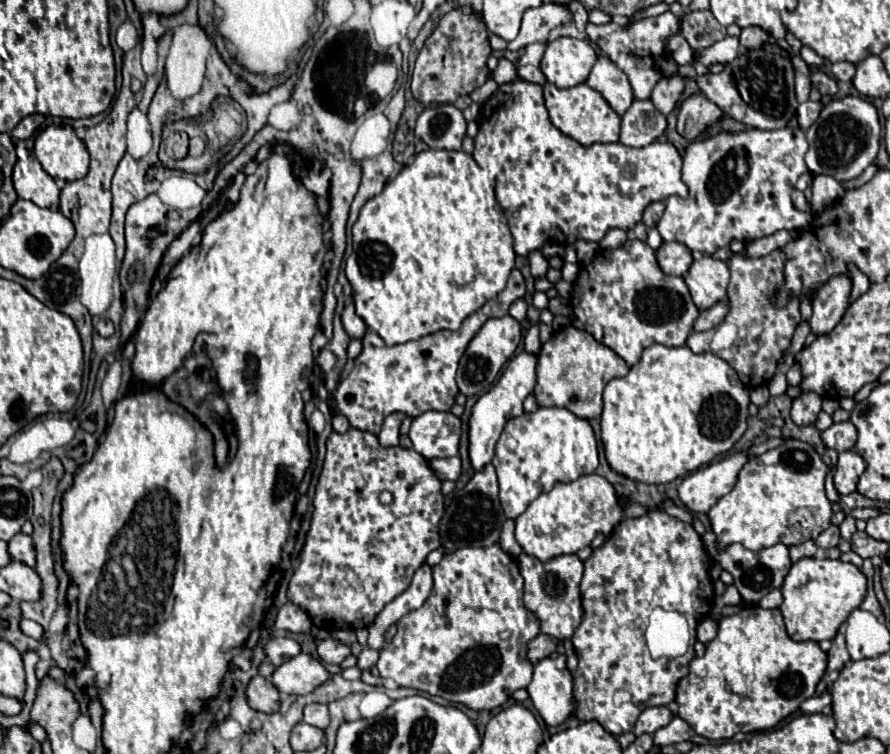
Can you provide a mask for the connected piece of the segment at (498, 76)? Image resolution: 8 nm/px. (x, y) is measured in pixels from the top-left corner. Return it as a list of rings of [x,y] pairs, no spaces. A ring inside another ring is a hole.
[[[500,59],[498,61],[498,67],[494,69],[494,73],[492,73],[492,79],[496,81],[496,83],[508,83],[508,81],[512,81],[516,77],[516,65],[512,63],[512,61],[508,61],[508,59]]]

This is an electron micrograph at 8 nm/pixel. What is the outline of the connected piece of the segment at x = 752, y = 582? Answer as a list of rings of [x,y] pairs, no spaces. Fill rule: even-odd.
[[[706,531],[706,535],[702,537],[702,541],[704,541],[704,547],[706,547],[708,555],[724,571],[728,571],[734,577],[734,585],[740,591],[744,603],[758,603],[766,593],[770,593],[772,589],[782,587],[784,577],[786,577],[788,569],[792,567],[790,557],[788,557],[788,547],[782,545],[782,543],[772,545],[772,547],[766,547],[766,549],[760,549],[758,553],[754,553],[754,551],[748,551],[746,547],[736,545],[736,543],[732,547],[718,547],[716,535],[712,531]]]

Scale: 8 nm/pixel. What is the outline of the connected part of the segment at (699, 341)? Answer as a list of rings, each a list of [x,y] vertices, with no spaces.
[[[710,329],[710,331],[702,331],[702,333],[698,333],[698,331],[694,331],[694,333],[690,333],[690,337],[688,337],[688,347],[694,351],[694,353],[704,353],[704,351],[710,351],[710,339],[712,339],[712,333],[714,333],[714,329]]]

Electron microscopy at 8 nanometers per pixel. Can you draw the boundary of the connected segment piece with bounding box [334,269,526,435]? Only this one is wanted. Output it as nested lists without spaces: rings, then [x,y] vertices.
[[[514,269],[504,291],[496,299],[488,301],[482,309],[472,313],[468,319],[464,319],[458,331],[438,331],[418,341],[388,347],[374,331],[368,329],[362,339],[362,353],[354,359],[354,367],[348,373],[346,381],[342,379],[336,389],[336,413],[346,415],[352,427],[378,435],[384,417],[390,413],[402,411],[410,417],[418,417],[426,411],[450,411],[458,395],[458,387],[454,381],[456,367],[458,359],[466,351],[466,345],[480,331],[486,319],[508,315],[510,305],[516,299],[522,299],[524,293],[524,277],[518,269]]]

